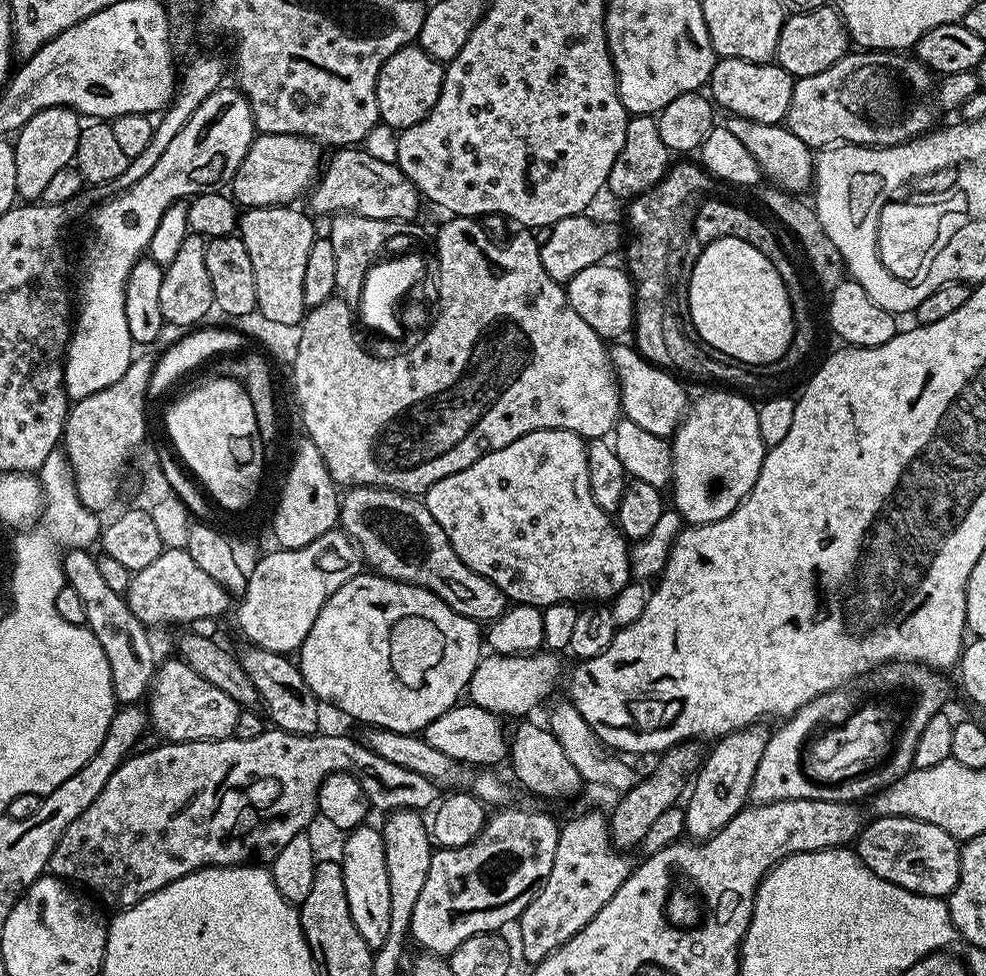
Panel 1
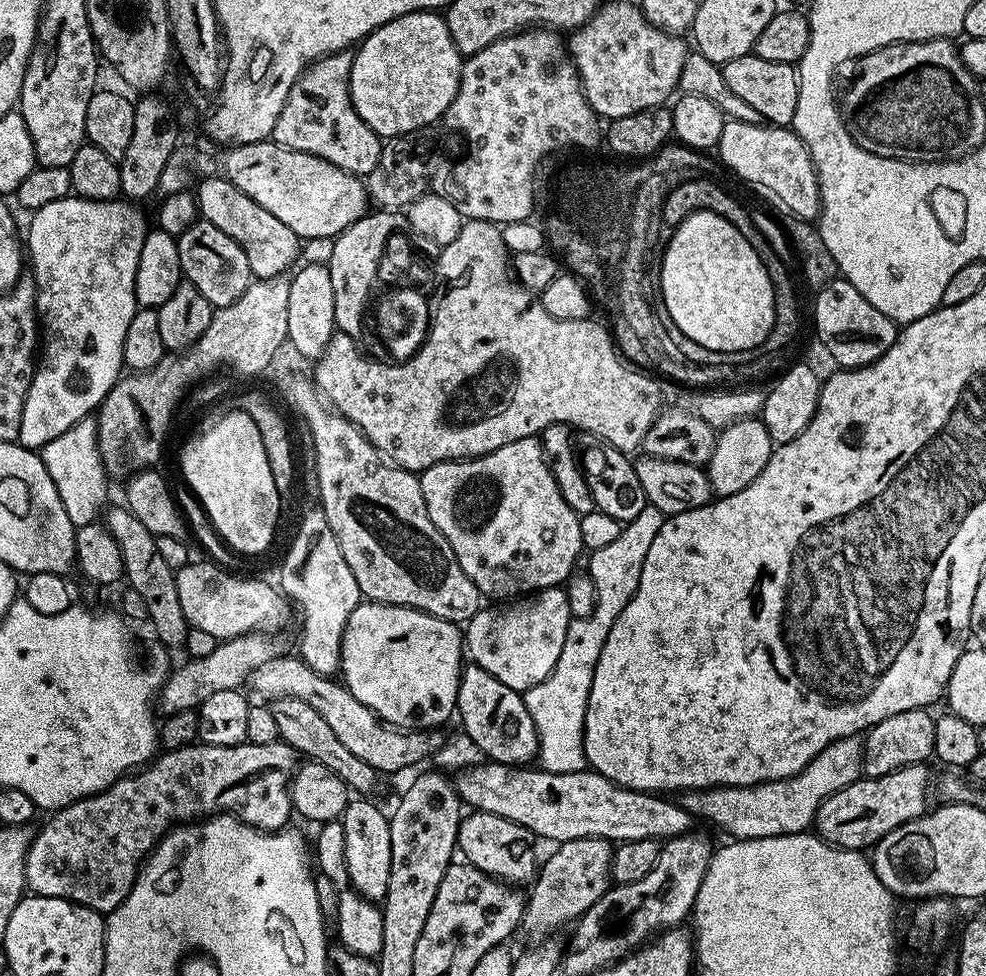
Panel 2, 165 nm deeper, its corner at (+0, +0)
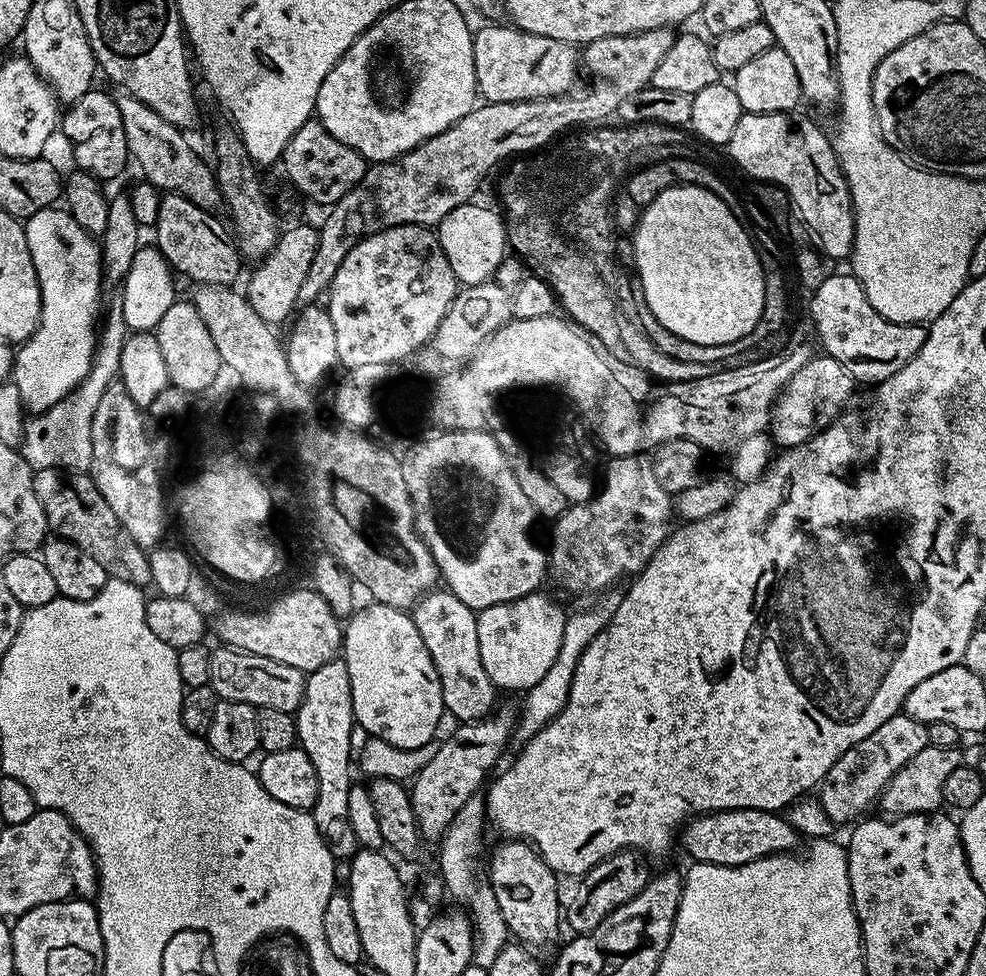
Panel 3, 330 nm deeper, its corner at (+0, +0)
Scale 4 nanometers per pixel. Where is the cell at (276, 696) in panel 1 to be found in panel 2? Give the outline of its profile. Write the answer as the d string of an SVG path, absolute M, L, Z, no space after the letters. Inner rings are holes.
M287 698L271 701L270 707L274 719L278 722L280 740L289 744L293 752L308 760L316 760L322 766L326 766L326 770L334 770L334 774L338 774L338 778L342 778L342 782L353 793L364 798L373 795L371 792L375 790L376 780L378 780L378 773L374 770L374 766L366 766L362 758L354 758L354 754L350 754L350 750L346 750L346 746L338 742L334 730L330 730L326 718L322 718L318 710L314 710L312 706L306 706L306 702L301 700Z

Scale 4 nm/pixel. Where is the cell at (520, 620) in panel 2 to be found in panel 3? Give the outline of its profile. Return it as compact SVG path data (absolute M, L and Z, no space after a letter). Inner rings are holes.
M534 591L520 599L499 603L477 613L478 646L482 666L493 685L504 690L528 691L550 670L561 646L567 611L550 597Z

